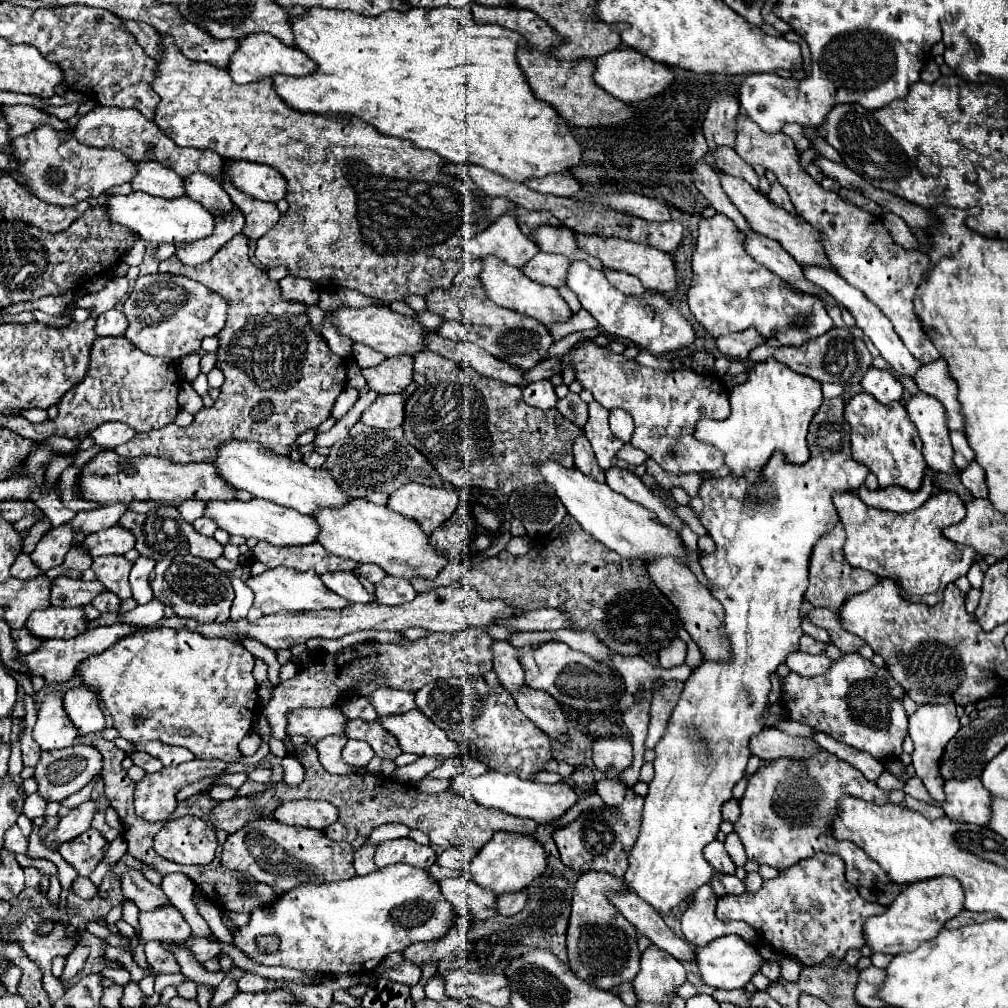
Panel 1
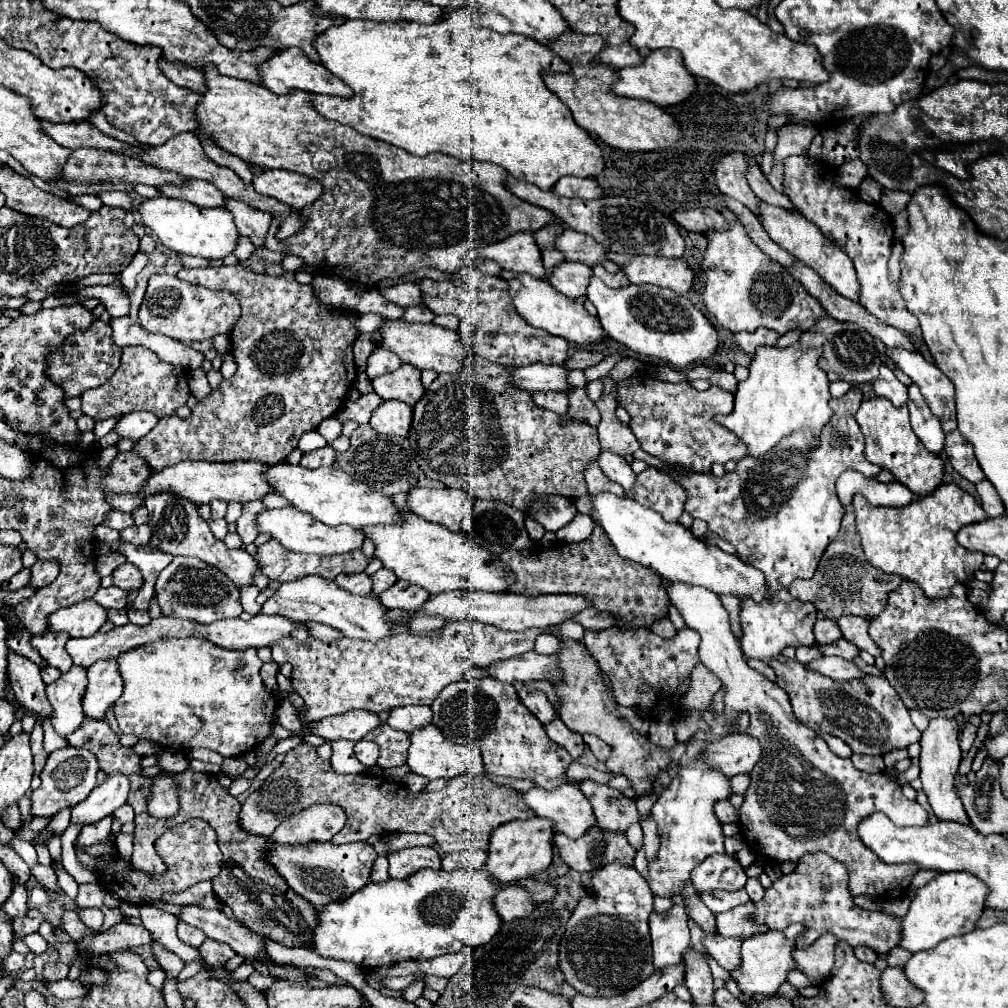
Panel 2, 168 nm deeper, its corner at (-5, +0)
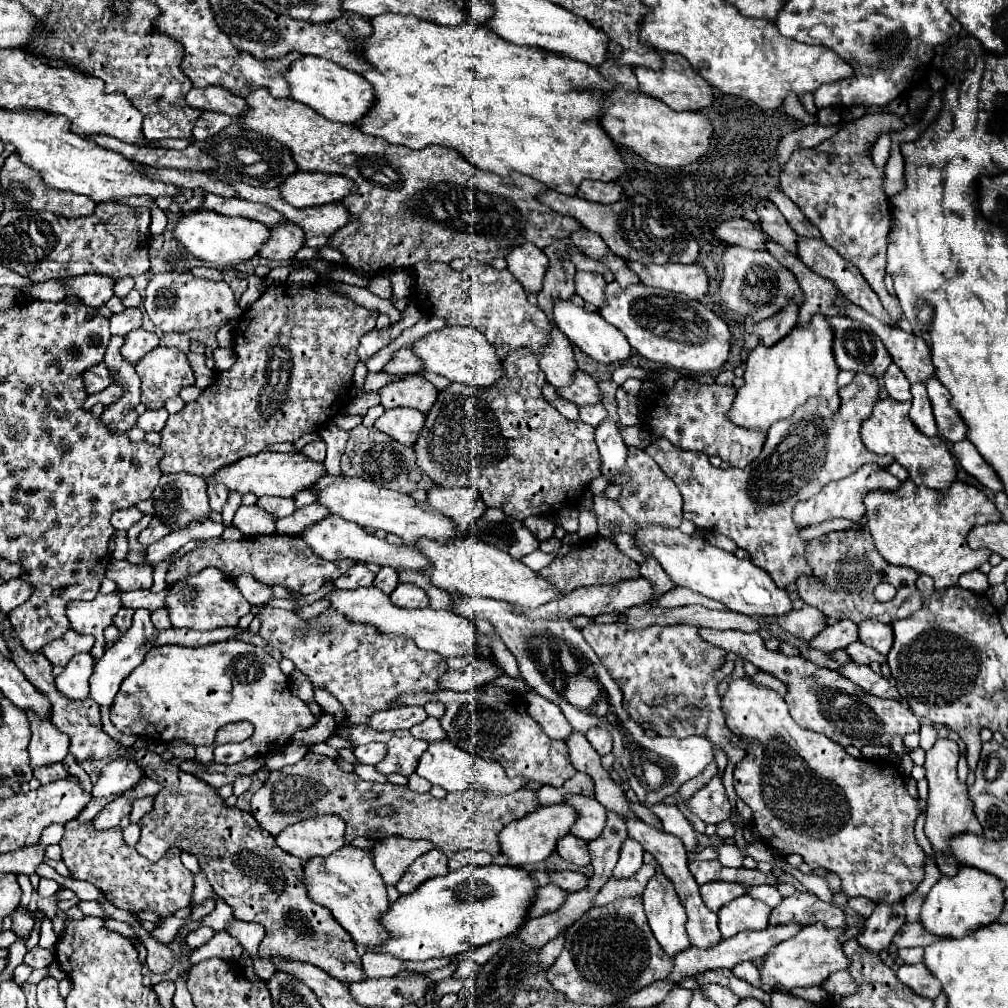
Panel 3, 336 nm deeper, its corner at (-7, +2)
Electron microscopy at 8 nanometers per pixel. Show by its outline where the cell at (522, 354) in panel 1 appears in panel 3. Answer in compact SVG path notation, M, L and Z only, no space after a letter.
M424 260L414 266L414 274L414 296L424 314L444 318L448 326L470 326L480 330L496 348L500 358L504 358L510 350L526 346L540 354L542 370L552 386L564 388L572 384L572 376L578 370L572 344L558 328L550 326L546 314L538 306L528 302L526 292L508 270L496 270L482 262L472 262L464 270L454 270L448 264Z

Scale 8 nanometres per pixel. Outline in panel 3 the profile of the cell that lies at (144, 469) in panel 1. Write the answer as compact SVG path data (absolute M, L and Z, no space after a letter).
M260 452L242 458L240 462L234 462L234 466L222 468L218 474L214 474L214 478L226 484L228 490L236 490L240 494L252 492L256 496L294 496L300 490L312 488L324 474L326 474L324 464L306 458L302 452L288 452L288 454Z

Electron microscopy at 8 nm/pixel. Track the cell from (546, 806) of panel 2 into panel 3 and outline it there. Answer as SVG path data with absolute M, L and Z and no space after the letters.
M566 796L566 804L574 806L578 812L578 820L570 830L574 836L590 842L598 838L606 826L606 808L596 802L596 798L582 796Z

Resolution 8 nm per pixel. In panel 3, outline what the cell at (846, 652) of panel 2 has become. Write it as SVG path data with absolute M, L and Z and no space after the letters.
M854 642L846 648L846 652L854 658L856 664L872 664L872 662L878 662L880 666L886 664L886 656L882 656L880 652L876 652L874 648L862 644L862 642Z

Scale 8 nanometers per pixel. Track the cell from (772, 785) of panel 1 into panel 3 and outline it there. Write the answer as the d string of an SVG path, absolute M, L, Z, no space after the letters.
M734 678L730 680L730 688L724 696L724 714L726 714L726 722L730 726L730 730L734 730L740 738L750 740L748 744L748 752L744 756L742 762L736 764L734 770L734 790L738 794L738 798L742 798L754 812L754 828L758 830L760 838L772 846L776 852L788 856L788 854L800 854L804 858L804 862L812 868L824 868L830 870L834 874L838 874L842 878L842 892L846 896L864 896L870 898L872 902L886 902L886 904L896 904L902 902L910 892L914 892L918 888L918 884L924 878L924 850L918 846L916 838L914 838L914 822L918 818L918 804L916 800L906 792L904 786L904 774L898 768L898 764L892 762L878 762L878 760L860 760L860 758L852 758L850 754L846 754L846 750L842 746L838 746L836 742L832 742L830 738L826 738L824 734L812 732L812 730L804 730L800 728L788 712L788 706L782 698L778 698L778 694L774 694L774 690L766 688L766 686L754 686L748 678Z

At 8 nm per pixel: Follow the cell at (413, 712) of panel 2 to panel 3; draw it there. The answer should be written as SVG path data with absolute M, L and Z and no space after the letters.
M426 718L426 722L414 726L410 730L410 734L414 738L420 738L420 740L426 740L426 742L440 742L440 740L446 740L446 732L442 730L440 722L436 718Z

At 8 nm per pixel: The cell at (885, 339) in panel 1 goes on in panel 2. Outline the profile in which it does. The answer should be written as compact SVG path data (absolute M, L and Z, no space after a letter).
M886 348L888 358L900 368L924 394L932 412L940 418L944 432L956 428L956 404L954 404L954 384L940 372L932 362L926 362L924 356L916 350L906 348Z

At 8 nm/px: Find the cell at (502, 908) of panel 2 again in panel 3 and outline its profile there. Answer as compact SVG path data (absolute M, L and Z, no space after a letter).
M548 884L548 886L542 886L538 890L538 896L534 901L534 904L530 907L528 912L528 918L536 918L544 916L544 914L550 914L554 910L558 910L558 906L562 906L568 898L568 892L554 886L554 884Z

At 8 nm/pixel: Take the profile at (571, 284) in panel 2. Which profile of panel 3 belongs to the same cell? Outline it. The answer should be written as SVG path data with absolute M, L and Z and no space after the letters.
M576 272L576 294L584 302L594 304L598 310L602 306L606 306L604 286L606 286L606 280L600 274L594 274L594 272Z

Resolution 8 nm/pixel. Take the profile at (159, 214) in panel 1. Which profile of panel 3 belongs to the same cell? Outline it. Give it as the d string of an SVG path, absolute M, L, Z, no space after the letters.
M200 210L200 212L182 214L180 222L176 224L174 236L186 246L186 250L194 258L210 262L212 266L234 268L238 264L246 264L256 254L260 254L262 246L270 238L270 228L262 226L260 222L250 222L246 218L230 218L230 216L214 214L210 210Z

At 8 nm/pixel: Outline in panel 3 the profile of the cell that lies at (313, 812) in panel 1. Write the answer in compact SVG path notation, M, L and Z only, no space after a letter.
M326 814L302 820L282 830L276 836L276 844L284 852L308 862L312 858L330 856L332 852L344 848L348 844L344 840L344 828L346 826L340 818L336 818L334 814Z

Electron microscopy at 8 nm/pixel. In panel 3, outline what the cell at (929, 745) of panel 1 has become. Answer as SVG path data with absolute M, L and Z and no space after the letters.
M942 738L936 740L936 744L926 752L926 780L930 784L930 794L928 794L928 808L926 808L926 826L924 832L930 840L930 846L936 854L936 866L942 872L942 876L954 876L960 870L960 862L956 862L956 858L950 852L950 838L954 838L954 834L964 834L964 832L972 832L976 836L982 834L982 826L974 814L974 804L970 802L968 796L968 788L964 782L958 780L956 774L956 766L960 760L960 752L958 752L958 744Z

